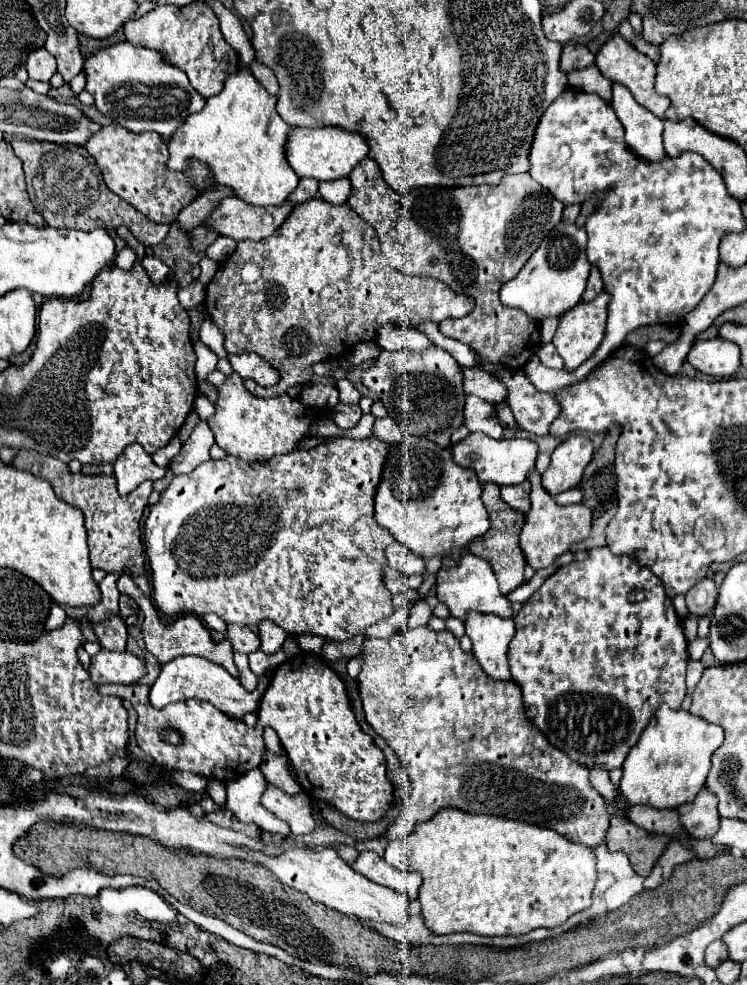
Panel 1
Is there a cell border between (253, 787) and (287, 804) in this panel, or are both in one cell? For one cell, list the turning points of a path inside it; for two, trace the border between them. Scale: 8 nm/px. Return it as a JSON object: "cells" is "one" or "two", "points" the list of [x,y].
{"cells":"two","points":[[266,781],[264,793],[261,795],[261,805],[265,806],[265,809],[274,813],[279,819],[286,821],[286,824],[289,824],[291,835]]}

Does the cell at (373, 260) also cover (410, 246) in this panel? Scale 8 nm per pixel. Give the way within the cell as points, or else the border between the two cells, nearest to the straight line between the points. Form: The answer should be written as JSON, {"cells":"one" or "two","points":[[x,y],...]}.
{"cells":"two","points":[[352,210],[375,230],[380,241],[381,253],[387,259],[388,266],[405,275],[434,277],[449,285]]}

